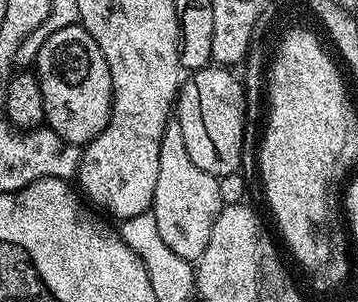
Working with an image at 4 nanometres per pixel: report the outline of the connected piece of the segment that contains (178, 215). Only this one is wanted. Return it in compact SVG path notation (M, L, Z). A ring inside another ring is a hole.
M172 119L166 124L164 137L160 139L160 165L157 172L156 187L152 212L156 219L157 230L161 238L184 260L194 263L200 255L204 255L204 247L208 247L208 238L212 235L212 223L216 223L216 215L224 204L218 186L219 178L208 175L208 171L200 171L196 163L188 156L188 147L184 147L184 135L180 131L180 123Z

